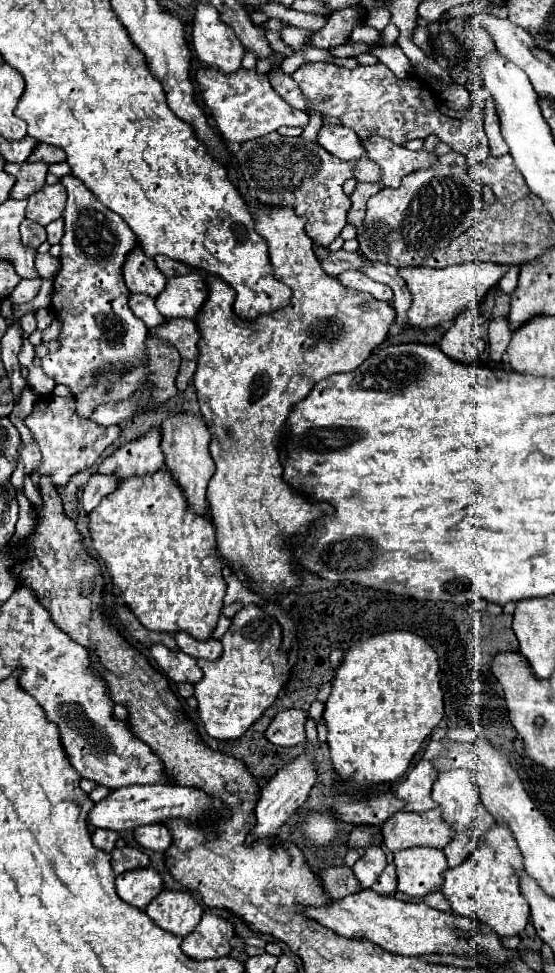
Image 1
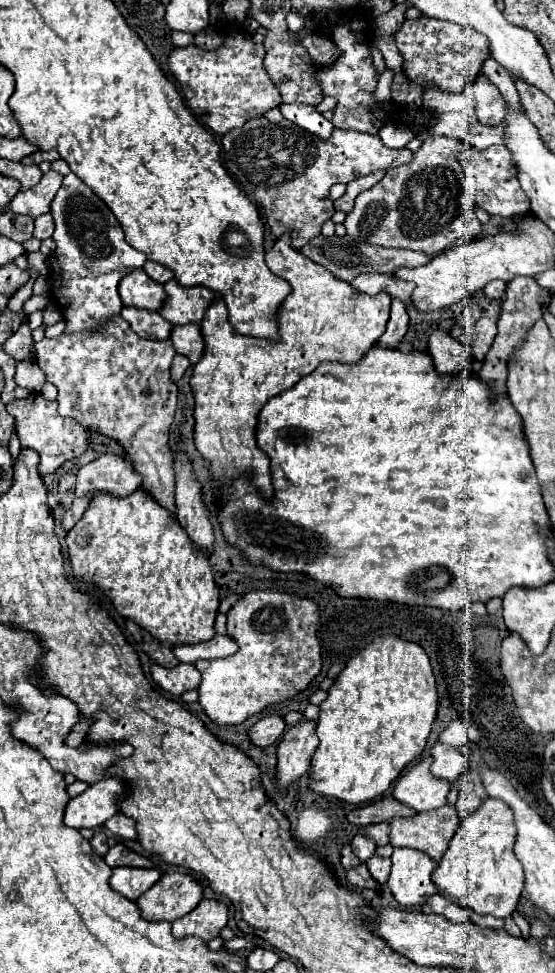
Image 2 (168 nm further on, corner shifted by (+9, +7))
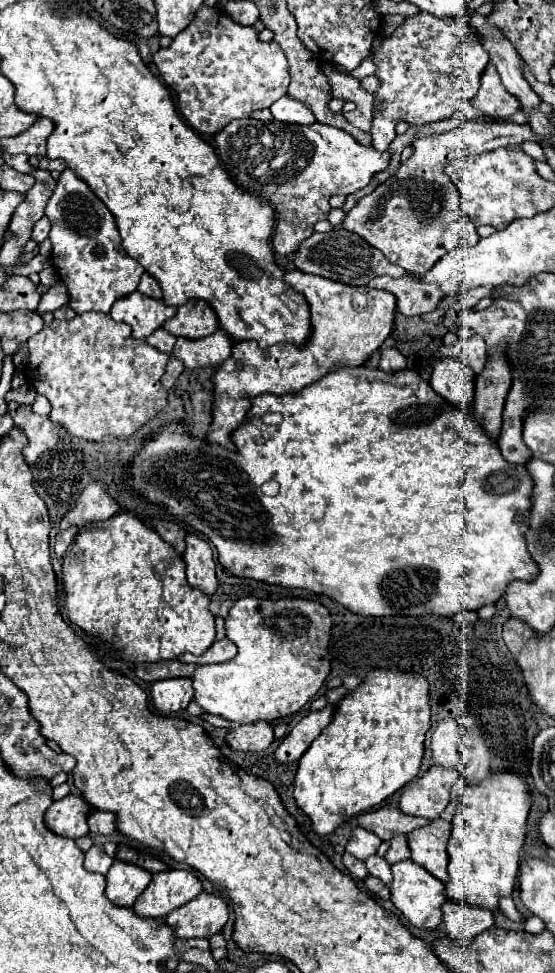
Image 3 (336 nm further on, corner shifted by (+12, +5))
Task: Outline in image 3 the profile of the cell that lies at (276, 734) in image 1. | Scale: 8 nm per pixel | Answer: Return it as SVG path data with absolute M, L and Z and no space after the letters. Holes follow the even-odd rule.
M253 722L253 724L245 724L245 726L235 726L227 738L231 748L235 750L245 750L245 752L259 752L265 750L273 740L273 726L269 722Z

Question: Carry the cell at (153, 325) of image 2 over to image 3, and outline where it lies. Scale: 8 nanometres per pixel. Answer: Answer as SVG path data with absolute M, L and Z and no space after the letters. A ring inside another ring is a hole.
M157 328L151 336L147 336L147 338L145 338L145 342L147 342L149 346L153 346L153 348L161 350L161 352L171 354L173 344L175 344L175 336L173 336L173 334L169 334L169 332L165 332L163 328Z

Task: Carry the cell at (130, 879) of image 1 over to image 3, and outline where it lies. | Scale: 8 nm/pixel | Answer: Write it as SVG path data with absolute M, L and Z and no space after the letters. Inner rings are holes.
M115 860L105 878L107 878L107 888L105 888L107 898L119 906L133 906L139 894L149 886L151 872Z

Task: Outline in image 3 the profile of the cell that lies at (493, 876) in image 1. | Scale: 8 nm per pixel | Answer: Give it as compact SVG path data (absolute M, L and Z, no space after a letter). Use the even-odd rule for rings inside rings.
M509 772L489 776L479 786L465 786L449 838L449 880L445 892L451 900L497 910L499 900L511 896L517 880L519 850L525 842L525 822L531 808L527 784Z

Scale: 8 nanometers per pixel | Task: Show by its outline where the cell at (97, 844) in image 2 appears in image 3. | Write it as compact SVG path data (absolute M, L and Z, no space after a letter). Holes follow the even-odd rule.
M91 846L87 852L85 852L85 868L89 872L101 872L101 874L107 874L109 866L113 864L113 858L105 854L103 846Z

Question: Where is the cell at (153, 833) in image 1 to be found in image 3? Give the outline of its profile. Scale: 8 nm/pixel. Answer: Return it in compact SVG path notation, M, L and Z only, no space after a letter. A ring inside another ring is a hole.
M91 810L89 814L89 830L93 834L113 834L117 832L117 816L113 812Z

